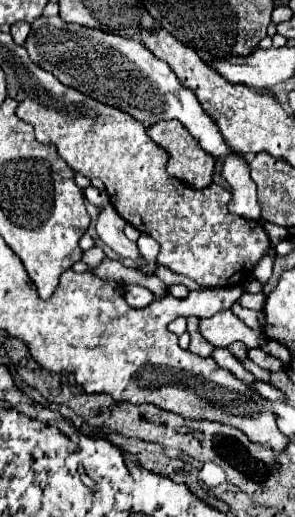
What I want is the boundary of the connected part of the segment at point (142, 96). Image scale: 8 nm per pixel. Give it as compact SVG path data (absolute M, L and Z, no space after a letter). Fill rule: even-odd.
M42 16L32 22L32 30L26 40L26 50L38 66L52 72L62 84L76 88L82 94L100 100L102 104L120 108L122 112L128 112L132 118L140 120L146 126L156 124L158 120L180 120L210 156L222 158L222 178L230 184L232 192L228 210L248 220L260 218L256 184L250 178L248 162L226 146L216 122L208 118L196 94L192 94L192 90L176 78L176 74L164 60L154 58L154 54L140 40L130 40L102 30L84 28L80 24L68 24L60 16Z

